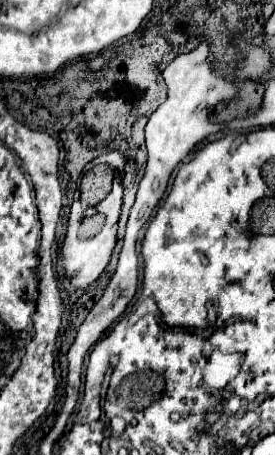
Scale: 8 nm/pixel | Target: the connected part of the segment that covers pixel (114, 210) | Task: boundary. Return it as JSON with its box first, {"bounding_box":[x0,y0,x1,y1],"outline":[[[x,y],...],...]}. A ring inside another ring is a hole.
{"bounding_box":[62,151,124,289],"outline":[[[110,151],[110,153],[106,153],[106,155],[98,157],[98,159],[94,159],[92,163],[88,163],[88,165],[86,165],[86,171],[92,169],[92,167],[96,167],[96,165],[100,165],[100,163],[110,165],[110,167],[114,169],[114,173],[116,173],[112,191],[110,191],[108,197],[106,197],[102,203],[98,203],[94,209],[84,209],[78,199],[72,203],[72,211],[70,211],[70,217],[68,217],[68,231],[66,231],[66,237],[64,237],[64,243],[62,243],[62,265],[64,265],[64,273],[66,273],[66,277],[70,279],[70,283],[72,283],[76,289],[86,289],[88,285],[92,285],[92,283],[102,275],[102,271],[106,269],[106,265],[108,265],[108,261],[110,261],[110,253],[112,253],[112,249],[114,249],[114,245],[116,245],[118,215],[120,215],[120,205],[122,205],[122,173],[124,173],[122,169],[124,169],[124,155],[122,155],[120,151]],[[94,213],[106,215],[104,229],[102,229],[96,237],[92,237],[92,239],[82,239],[82,237],[78,237],[78,227],[80,227],[82,219],[84,219],[86,215],[94,215]]]}

